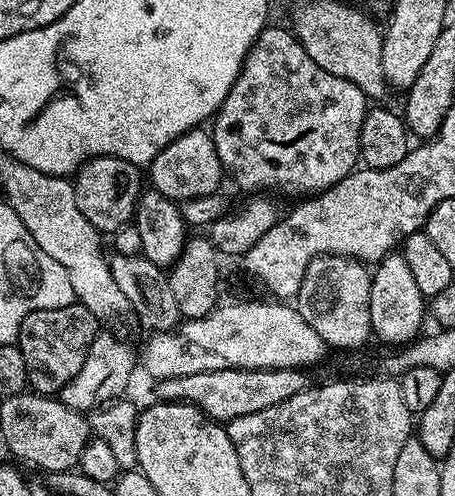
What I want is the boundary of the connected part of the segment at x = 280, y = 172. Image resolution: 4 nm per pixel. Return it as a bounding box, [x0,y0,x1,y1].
[212,24,368,196]

